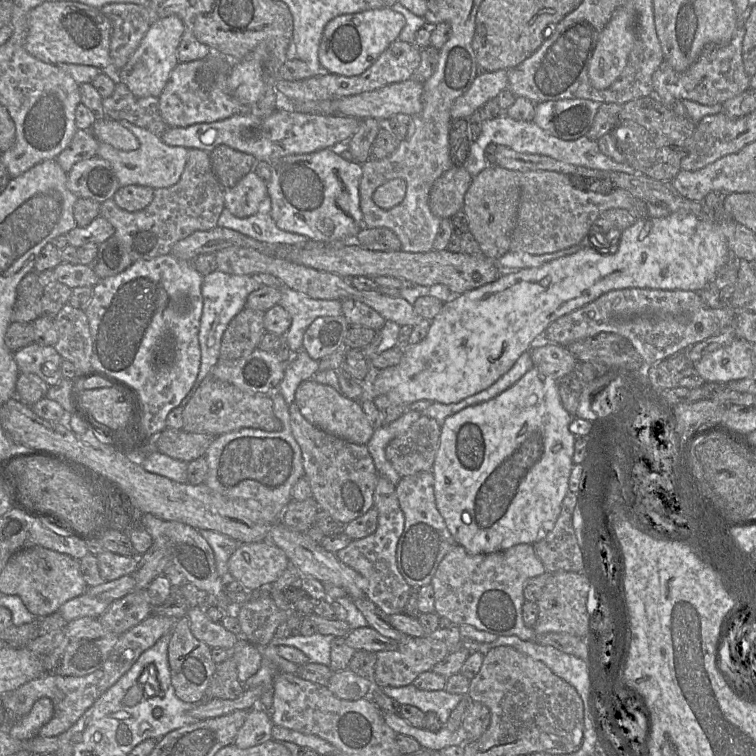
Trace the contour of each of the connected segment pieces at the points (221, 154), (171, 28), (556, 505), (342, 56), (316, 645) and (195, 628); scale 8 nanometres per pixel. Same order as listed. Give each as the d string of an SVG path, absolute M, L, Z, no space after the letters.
M218 145L210 153L212 170L224 189L234 187L257 163L254 156Z
M170 15L153 22L127 64L117 73L113 71L117 82L125 84L137 97L159 97L172 70L180 62L177 51L185 29L184 22L177 15Z
M532 368L513 386L495 398L466 407L445 419L441 426L439 447L432 468L434 497L437 509L450 534L469 555L499 552L517 544L532 545L553 529L560 514L563 499L569 491L569 477L574 465L573 453L576 436L569 429L573 418L561 403L558 382L551 377L543 375L537 368Z
M391 7L372 8L337 16L329 21L324 29L318 51L319 62L329 73L347 77L360 75L398 39L405 24L405 17Z
M320 633L312 634L310 636L298 634L289 638L274 637L270 645L293 646L302 651L310 662L329 667L331 642L335 638L336 636L323 635Z
M195 606L189 609L187 617L192 634L210 648L222 648L231 651L239 636L226 630L221 623L211 621L204 608Z

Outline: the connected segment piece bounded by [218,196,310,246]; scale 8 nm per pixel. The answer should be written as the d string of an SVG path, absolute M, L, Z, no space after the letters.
M268 196L261 201L257 213L246 218L238 218L224 208L218 219L218 226L272 244L302 246L310 241L306 236L277 227L271 216L271 200Z

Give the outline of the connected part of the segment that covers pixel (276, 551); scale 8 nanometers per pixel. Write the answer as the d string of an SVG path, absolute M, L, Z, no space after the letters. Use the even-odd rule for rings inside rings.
M269 541L242 543L228 560L228 573L247 590L269 589L289 565L283 550Z

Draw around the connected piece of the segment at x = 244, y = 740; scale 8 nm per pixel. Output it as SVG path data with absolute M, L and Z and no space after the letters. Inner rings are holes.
M255 706L248 711L233 744L240 749L245 749L265 743L272 739L273 725L269 713L261 707Z

